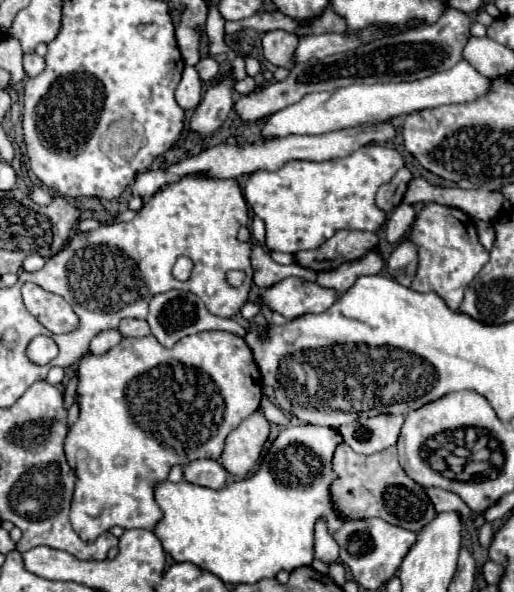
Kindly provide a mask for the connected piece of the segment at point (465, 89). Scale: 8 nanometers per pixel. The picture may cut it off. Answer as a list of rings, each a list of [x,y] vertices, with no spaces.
[[[465,59],[451,67],[449,71],[441,71],[437,75],[429,75],[425,79],[417,79],[413,83],[375,83],[375,85],[349,85],[339,87],[333,93],[309,93],[301,101],[273,113],[263,127],[263,137],[285,137],[289,133],[297,135],[323,135],[337,129],[357,127],[365,123],[383,123],[401,115],[409,115],[413,111],[433,109],[449,103],[471,103],[481,95],[487,95],[491,87],[491,79],[475,71]]]

